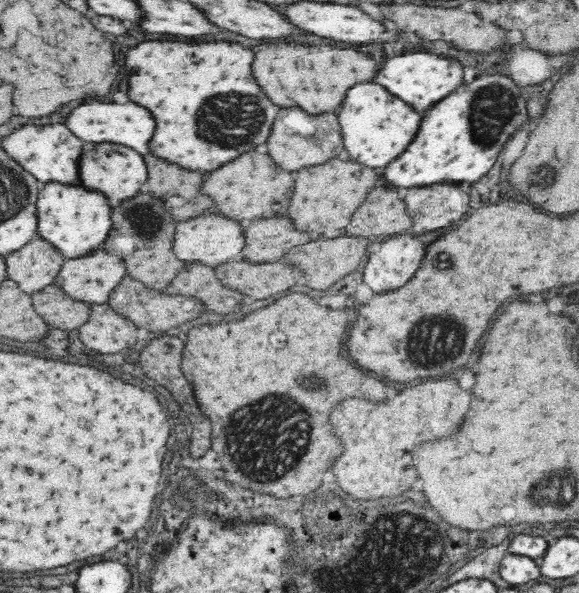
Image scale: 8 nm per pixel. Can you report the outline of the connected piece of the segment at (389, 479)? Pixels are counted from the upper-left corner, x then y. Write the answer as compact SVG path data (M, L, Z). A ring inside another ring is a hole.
M455 380L413 386L383 404L367 404L357 398L341 402L329 416L333 432L341 438L345 448L337 462L333 462L337 484L355 498L401 494L401 490L415 480L413 450L417 450L421 442L437 442L441 436L449 436L451 430L463 422L469 402L469 392L461 390Z

